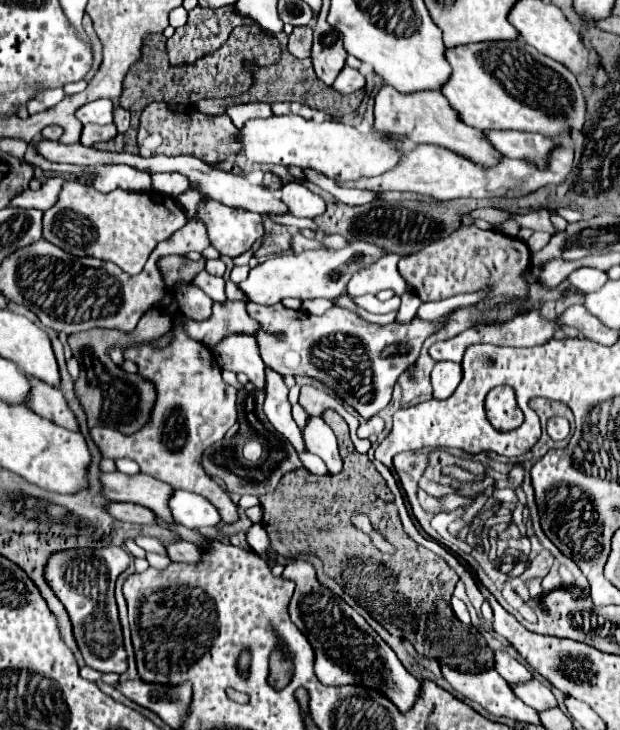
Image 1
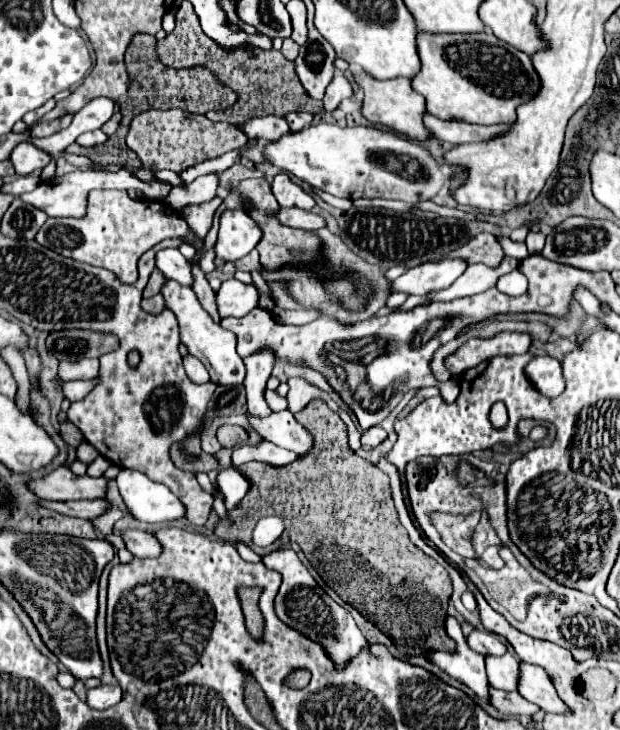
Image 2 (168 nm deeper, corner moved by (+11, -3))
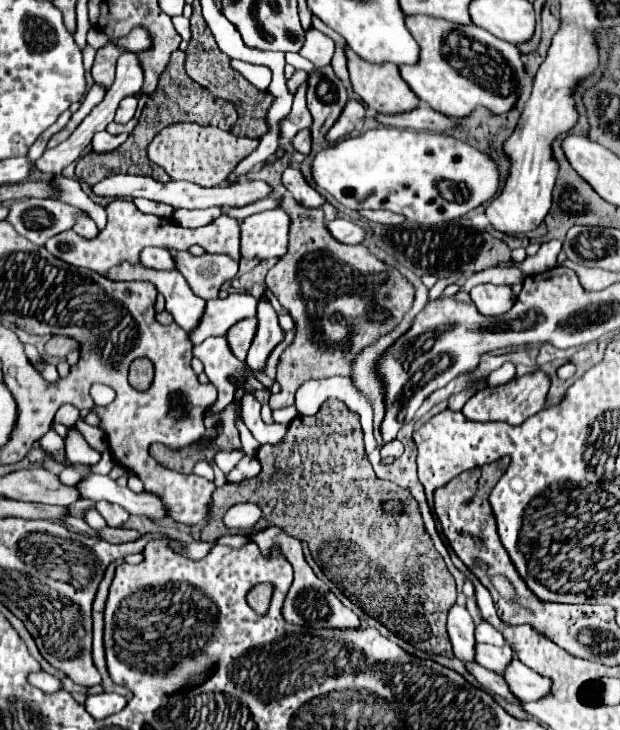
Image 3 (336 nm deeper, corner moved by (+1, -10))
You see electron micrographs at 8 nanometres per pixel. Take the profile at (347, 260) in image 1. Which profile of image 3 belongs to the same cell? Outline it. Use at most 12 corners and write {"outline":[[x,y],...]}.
{"outline":[[249,293],[207,301],[189,337],[201,343],[255,317],[259,301]]}

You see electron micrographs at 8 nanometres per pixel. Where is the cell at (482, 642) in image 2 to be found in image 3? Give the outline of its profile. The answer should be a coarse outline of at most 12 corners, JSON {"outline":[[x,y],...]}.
{"outline":[[489,623],[475,629],[477,643],[505,645],[503,635]]}

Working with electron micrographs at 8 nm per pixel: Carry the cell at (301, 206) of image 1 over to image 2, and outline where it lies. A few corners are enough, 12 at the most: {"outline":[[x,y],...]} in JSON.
{"outline":[[289,174],[273,178],[281,206],[313,210],[315,200]]}

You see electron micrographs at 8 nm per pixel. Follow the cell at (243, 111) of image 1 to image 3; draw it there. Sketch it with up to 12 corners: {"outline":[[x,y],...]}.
{"outline":[[309,129],[299,131],[291,145],[297,153],[311,153]]}

